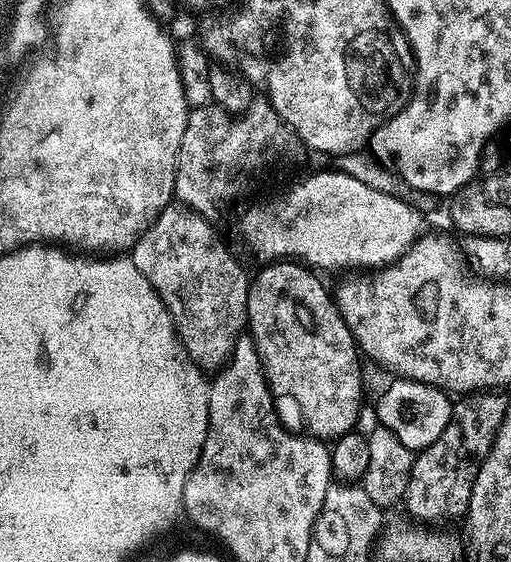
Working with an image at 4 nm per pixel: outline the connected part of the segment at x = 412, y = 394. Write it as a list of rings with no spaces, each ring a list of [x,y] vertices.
[[[393,379],[377,401],[377,417],[381,420],[378,421],[380,428],[391,431],[391,435],[395,435],[403,447],[420,451],[431,447],[431,443],[443,435],[453,414],[453,407],[454,402],[446,390],[418,381]]]

